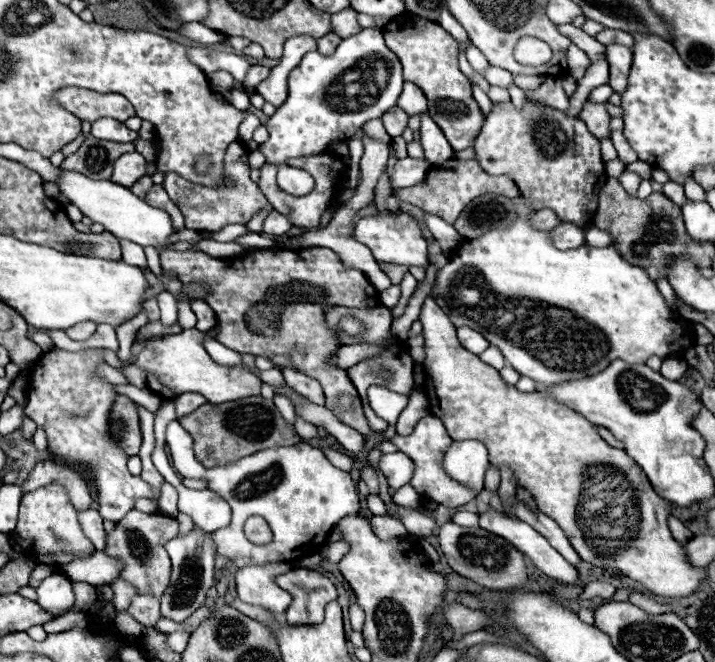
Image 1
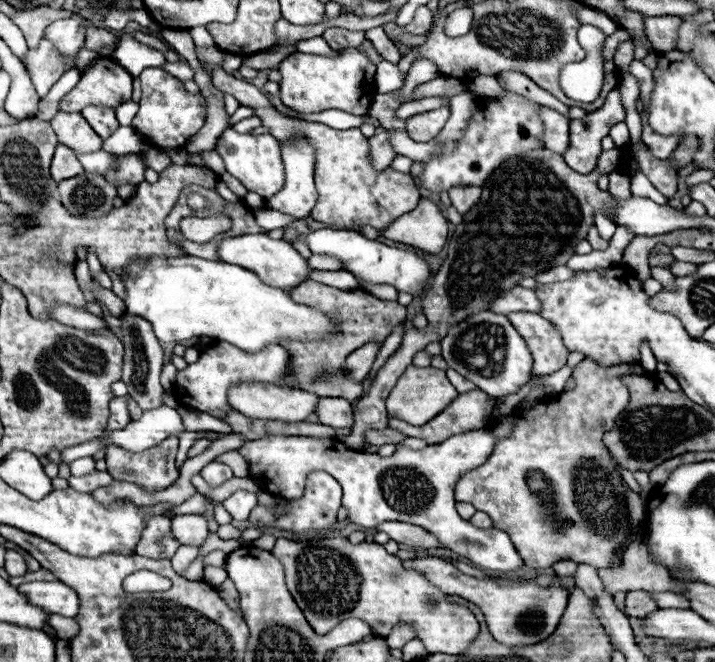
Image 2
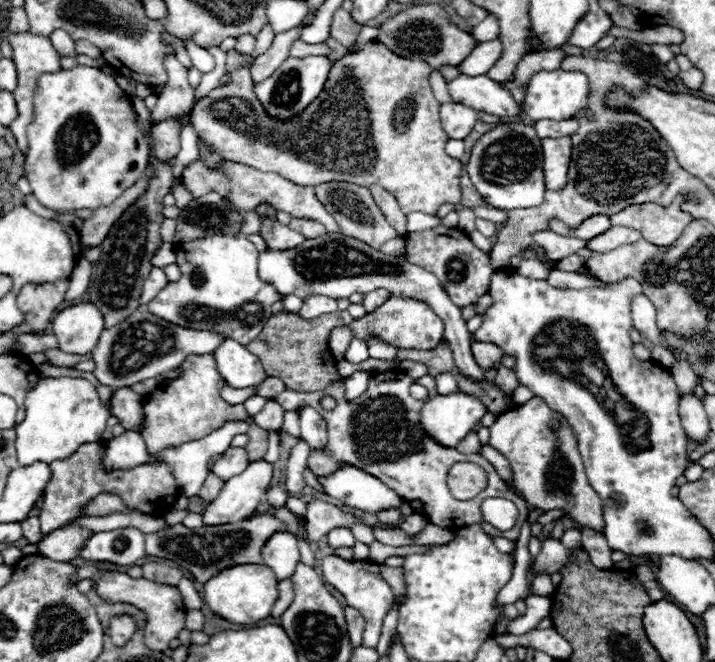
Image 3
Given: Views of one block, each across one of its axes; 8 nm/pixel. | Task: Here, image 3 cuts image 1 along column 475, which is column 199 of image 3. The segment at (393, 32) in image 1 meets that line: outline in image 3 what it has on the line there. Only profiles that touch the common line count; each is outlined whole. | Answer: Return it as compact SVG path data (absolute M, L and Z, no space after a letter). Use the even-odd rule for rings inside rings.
M368 42L360 52L350 52L346 54L344 58L340 58L336 64L332 64L332 70L328 74L328 82L324 84L324 90L320 92L320 98L316 98L316 102L312 102L312 106L308 106L308 110L304 110L304 114L298 114L296 118L288 120L288 122L274 122L268 118L266 110L260 106L260 100L256 98L252 86L252 78L250 78L250 68L246 68L244 64L248 62L248 54L238 54L236 50L230 50L228 52L228 58L226 58L226 72L232 76L232 82L228 86L222 86L222 88L214 88L206 98L202 98L200 102L196 102L192 106L192 110L182 118L182 120L166 120L166 122L158 122L154 124L152 128L152 146L154 146L154 156L162 162L174 158L180 150L180 132L182 128L192 122L198 138L208 144L210 148L214 148L222 158L226 160L232 160L232 162L240 162L240 164L246 164L246 166L252 166L256 170L262 170L262 172L276 172L280 174L282 178L288 178L290 182L294 184L300 184L300 186L318 186L322 182L334 182L334 180L342 180L342 182L352 182L352 184L358 184L358 186L370 186L370 184L380 184L384 186L390 194L396 196L396 200L400 202L400 208L404 210L404 214L410 214L410 212L426 212L426 214L436 214L436 210L440 208L440 204L444 202L450 202L450 204L458 204L460 202L460 174L462 174L462 162L448 156L444 146L446 142L450 140L448 134L442 130L442 124L440 124L440 116L438 116L438 110L440 110L440 102L434 98L432 94L432 88L430 88L430 72L432 68L422 62L422 60L408 60L408 58L400 58L396 54L392 54L384 44L380 42Z

